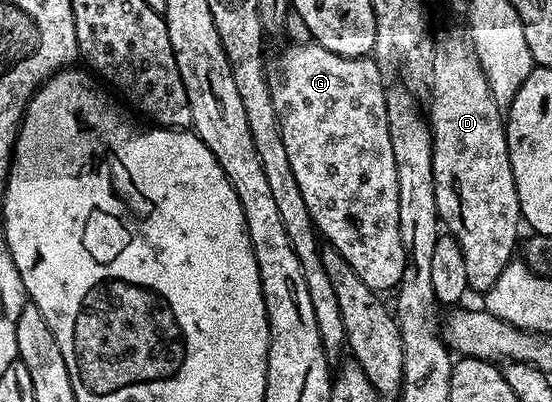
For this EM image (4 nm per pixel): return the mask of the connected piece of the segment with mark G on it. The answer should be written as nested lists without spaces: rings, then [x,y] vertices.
[[[304,40],[298,46],[289,46],[277,59],[272,59],[271,69],[268,71],[269,91],[275,104],[275,112],[279,116],[279,128],[283,132],[283,148],[287,148],[287,160],[291,160],[291,169],[295,171],[295,180],[299,184],[299,192],[303,192],[303,201],[307,204],[307,212],[311,212],[313,225],[317,227],[320,237],[328,245],[335,247],[355,268],[359,280],[367,284],[367,288],[378,292],[386,292],[400,287],[401,277],[405,271],[405,249],[403,240],[399,236],[399,172],[395,168],[395,152],[391,152],[391,132],[387,124],[387,85],[382,67],[378,66],[372,57],[344,58],[327,48],[317,45],[312,40]]]

